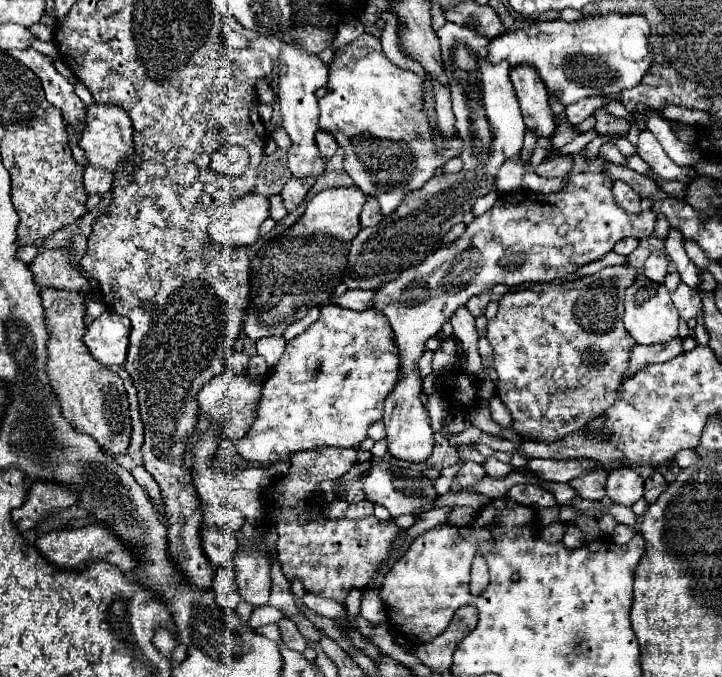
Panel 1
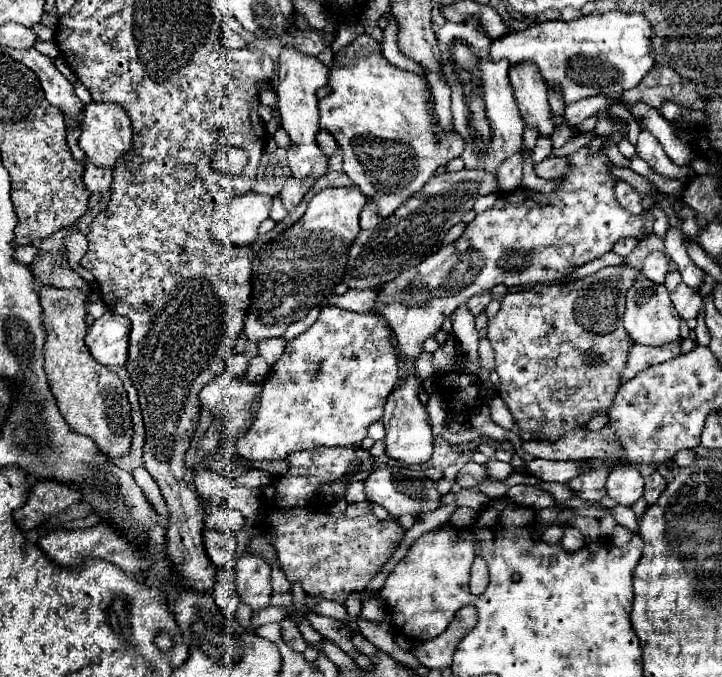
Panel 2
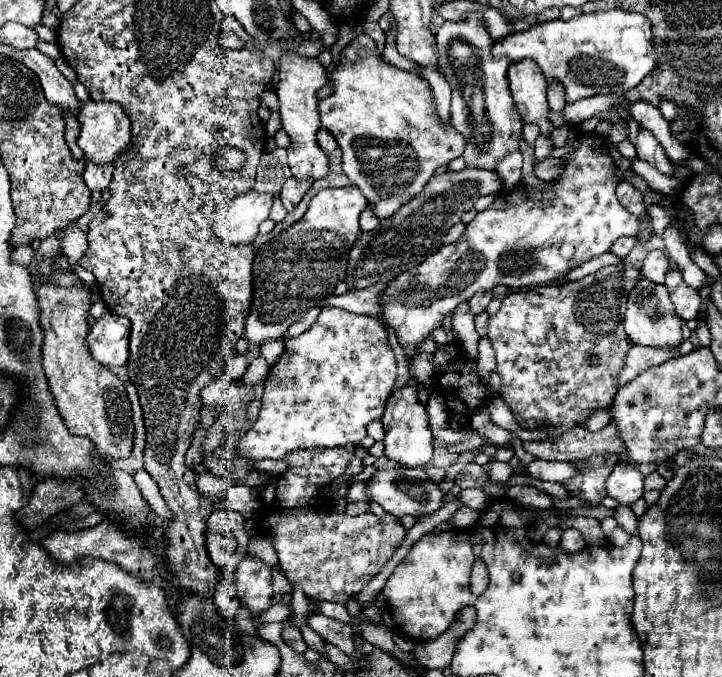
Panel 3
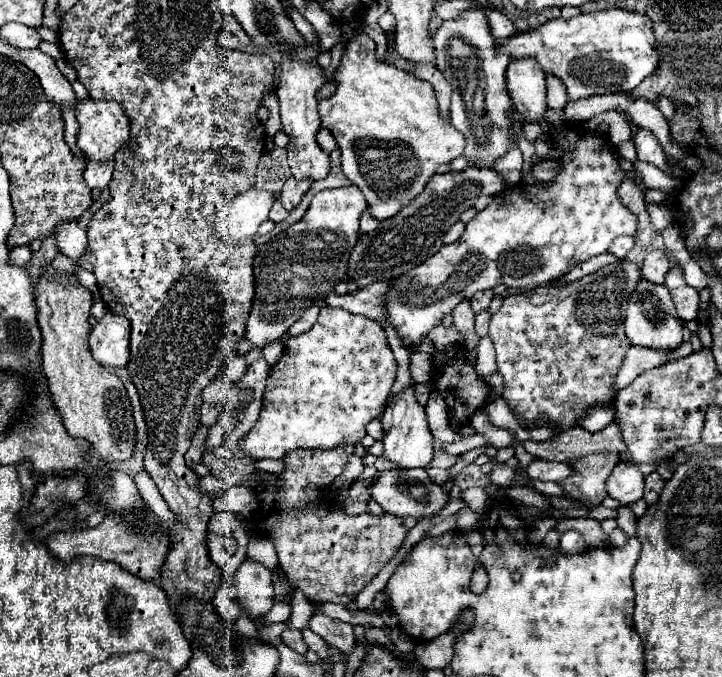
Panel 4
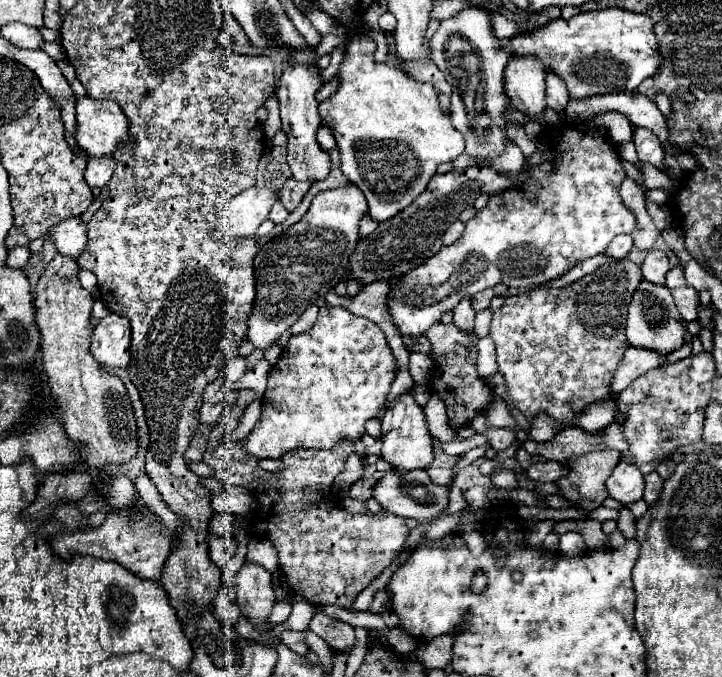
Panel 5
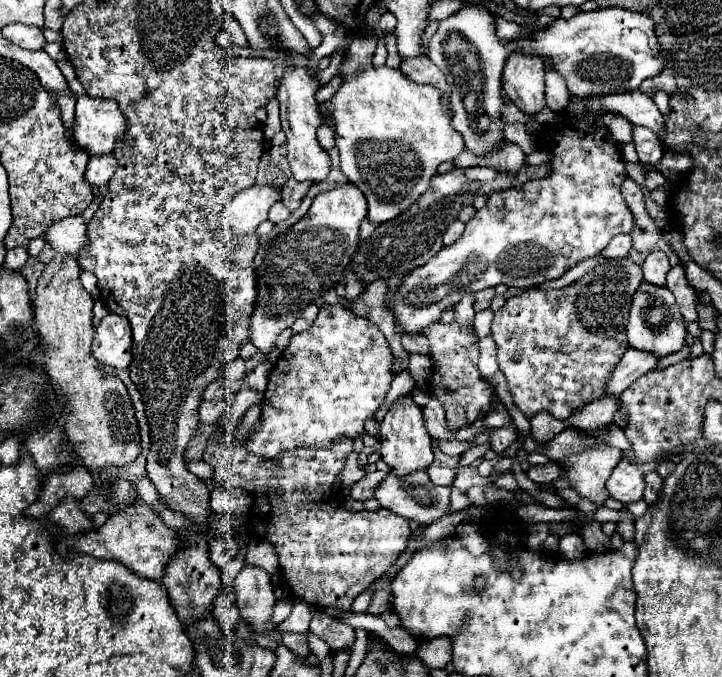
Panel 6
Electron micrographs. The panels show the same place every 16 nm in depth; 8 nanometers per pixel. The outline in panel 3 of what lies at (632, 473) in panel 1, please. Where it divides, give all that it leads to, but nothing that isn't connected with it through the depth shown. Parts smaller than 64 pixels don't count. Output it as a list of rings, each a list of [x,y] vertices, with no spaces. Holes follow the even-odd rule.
[[[618,462],[606,480],[606,490],[608,496],[618,500],[622,506],[630,506],[642,498],[644,476],[638,466],[630,462]]]

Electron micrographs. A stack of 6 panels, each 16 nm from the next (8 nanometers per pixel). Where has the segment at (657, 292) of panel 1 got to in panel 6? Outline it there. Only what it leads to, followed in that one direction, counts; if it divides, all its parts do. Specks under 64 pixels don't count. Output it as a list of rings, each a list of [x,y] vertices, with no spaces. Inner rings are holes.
[[[642,282],[642,286],[638,288],[638,292],[632,300],[626,332],[628,332],[628,342],[632,348],[648,352],[656,358],[664,358],[686,346],[686,322],[680,314],[680,308],[678,308],[672,292],[664,286],[656,288],[648,282]]]

